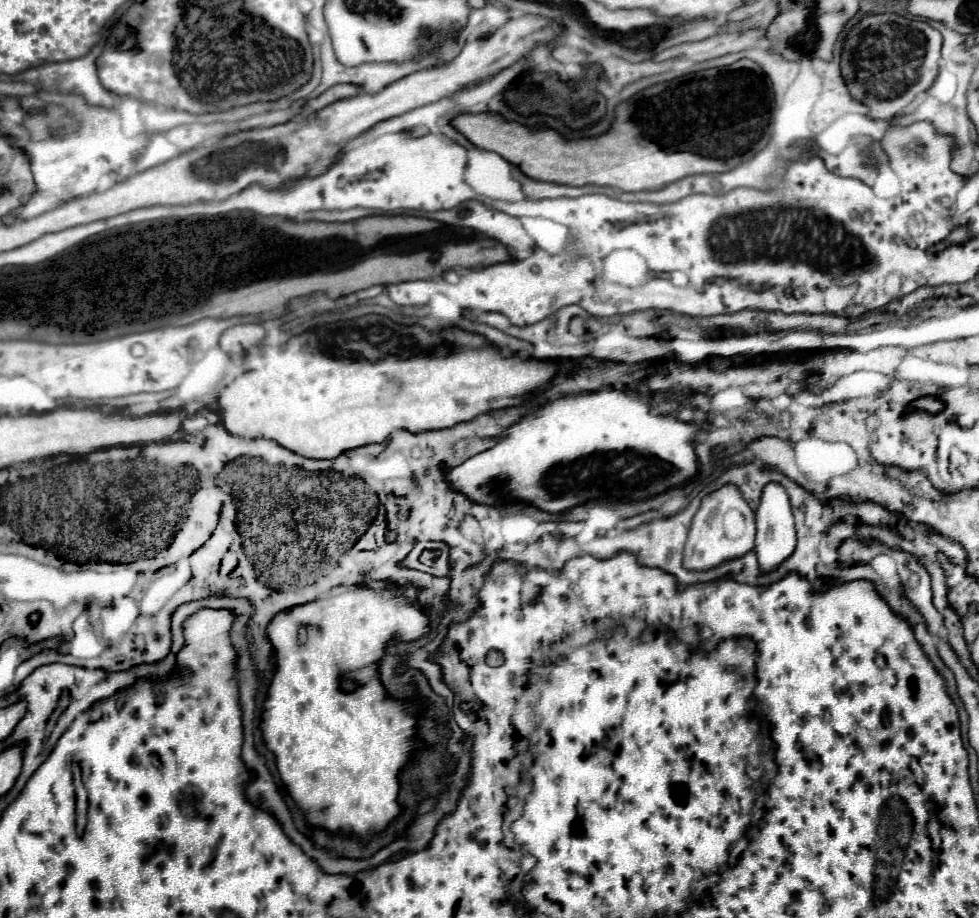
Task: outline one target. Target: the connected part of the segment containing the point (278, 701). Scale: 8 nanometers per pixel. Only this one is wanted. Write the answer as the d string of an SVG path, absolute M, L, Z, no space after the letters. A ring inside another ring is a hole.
M356 586L340 596L314 600L278 614L268 624L268 636L278 660L276 676L268 690L264 710L264 738L276 756L278 772L296 804L314 826L350 830L364 838L382 830L398 812L398 770L416 748L414 724L418 706L388 700L378 680L378 660L392 638L414 640L428 630L428 618L410 598L380 598L368 586ZM340 674L356 680L360 688L346 694L340 690Z

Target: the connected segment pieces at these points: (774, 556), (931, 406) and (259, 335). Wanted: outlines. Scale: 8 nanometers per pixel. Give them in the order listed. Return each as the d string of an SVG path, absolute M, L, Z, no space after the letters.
M766 484L760 496L760 506L756 510L756 556L760 562L760 568L764 572L774 570L780 562L784 562L796 548L796 532L794 532L794 516L790 508L790 498L786 496L786 490L782 484Z
M920 398L920 400L912 402L912 408L920 408L920 410L926 410L926 412L936 414L936 412L940 412L944 406L942 406L942 402L938 402L938 400L934 400L934 398Z
M258 322L252 324L238 324L234 328L228 328L220 336L220 348L228 354L242 354L250 346L260 344L264 340L264 328Z

